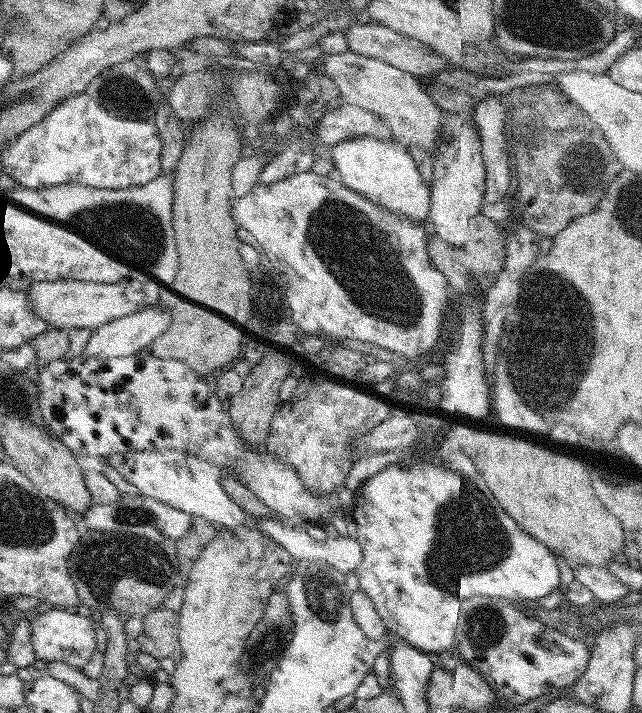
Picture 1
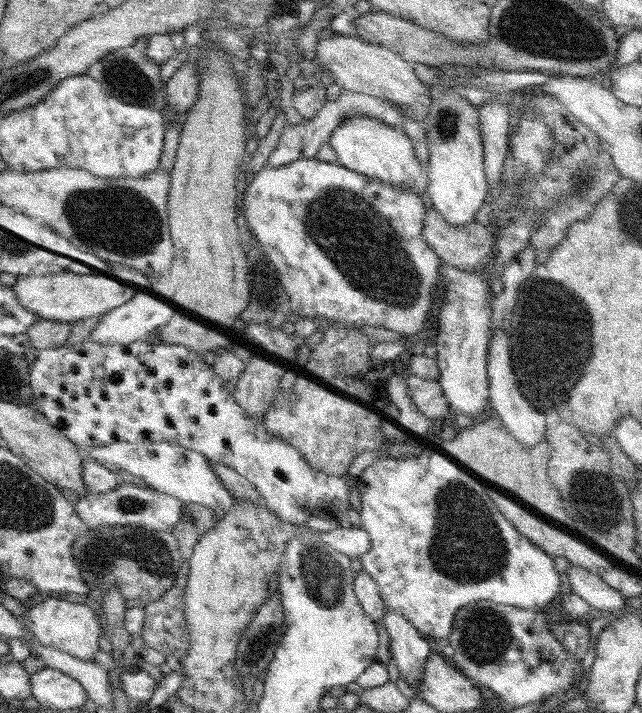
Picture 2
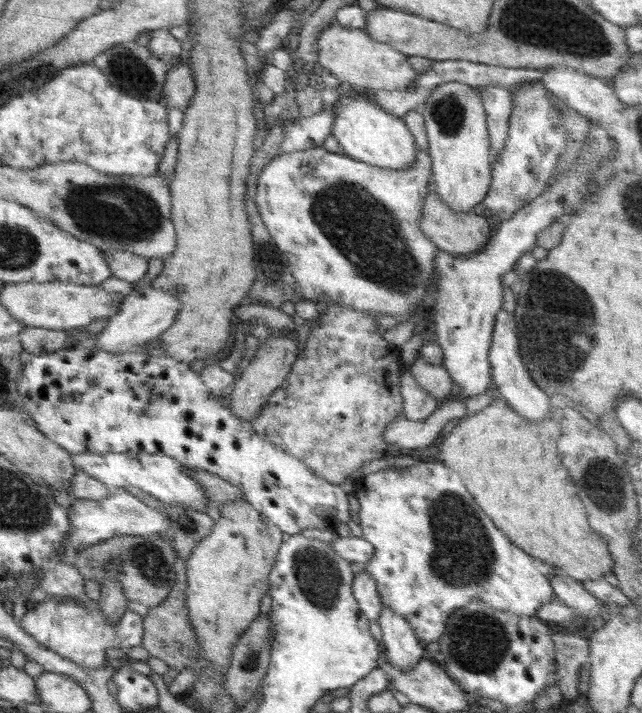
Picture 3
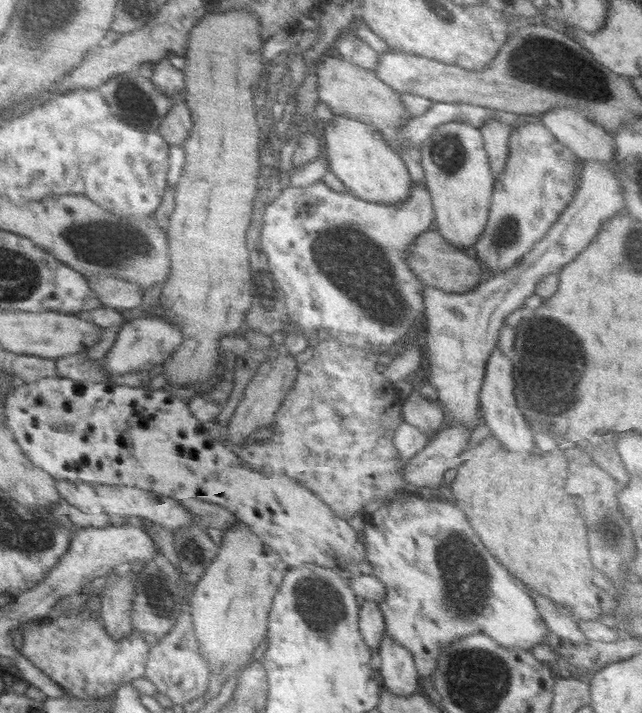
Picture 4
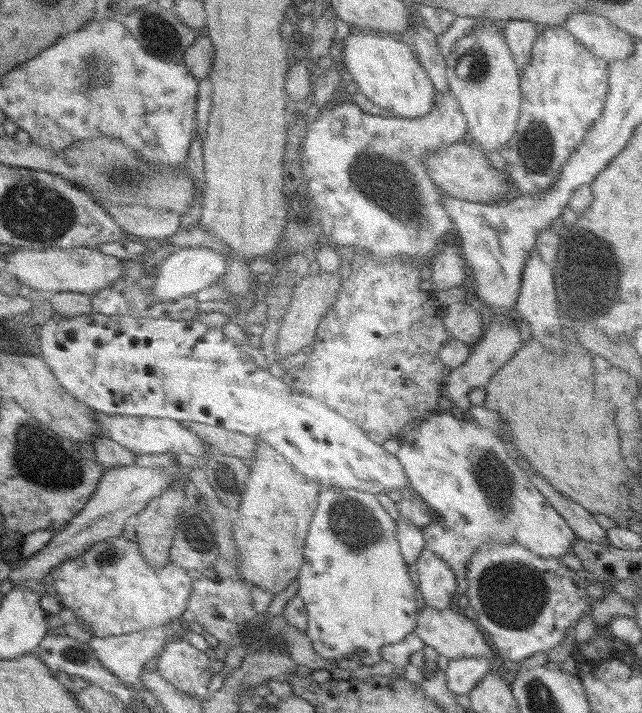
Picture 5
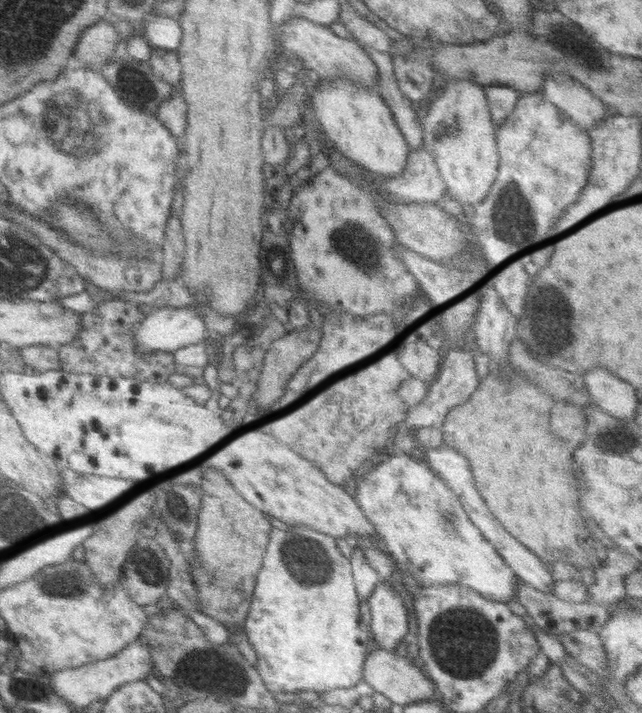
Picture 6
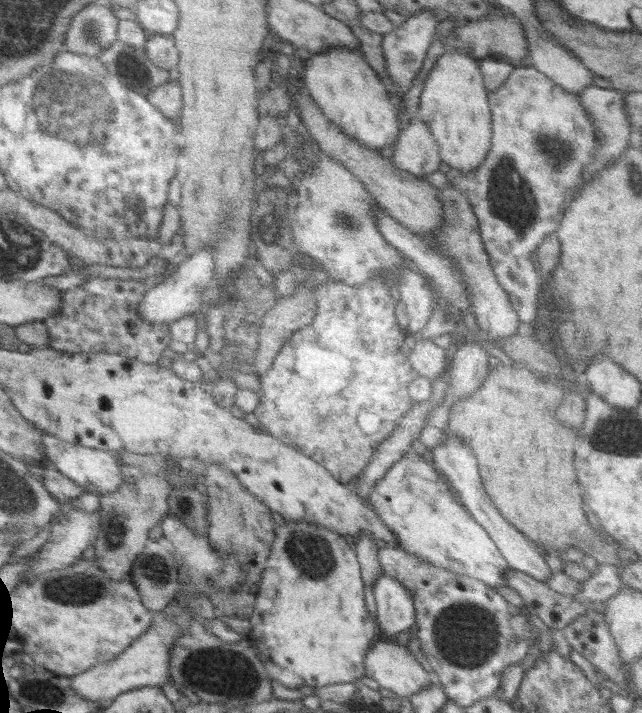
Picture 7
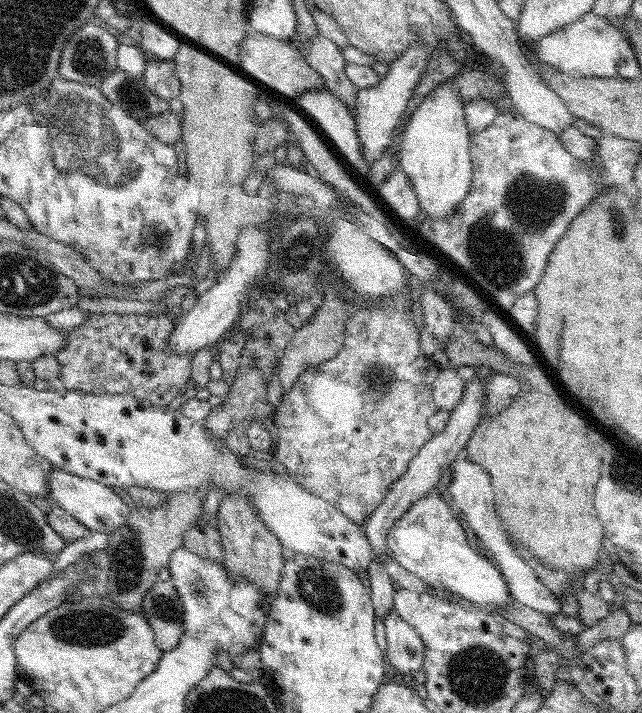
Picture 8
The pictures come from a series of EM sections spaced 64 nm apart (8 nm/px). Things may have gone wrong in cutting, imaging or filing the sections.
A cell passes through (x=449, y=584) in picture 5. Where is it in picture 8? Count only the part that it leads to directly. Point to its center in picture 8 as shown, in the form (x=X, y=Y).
(x=405, y=649)

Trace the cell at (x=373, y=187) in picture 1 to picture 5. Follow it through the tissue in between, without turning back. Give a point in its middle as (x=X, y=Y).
(x=384, y=69)

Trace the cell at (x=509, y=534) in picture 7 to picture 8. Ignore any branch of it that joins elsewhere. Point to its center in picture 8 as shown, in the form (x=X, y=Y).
(x=473, y=496)

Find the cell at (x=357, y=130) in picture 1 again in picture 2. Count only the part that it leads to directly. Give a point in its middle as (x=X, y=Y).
(x=299, y=141)

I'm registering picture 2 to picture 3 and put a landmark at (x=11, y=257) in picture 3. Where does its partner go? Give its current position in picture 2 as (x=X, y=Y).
(x=15, y=250)

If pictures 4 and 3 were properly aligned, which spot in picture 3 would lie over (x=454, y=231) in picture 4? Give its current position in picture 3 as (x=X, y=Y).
(x=455, y=188)

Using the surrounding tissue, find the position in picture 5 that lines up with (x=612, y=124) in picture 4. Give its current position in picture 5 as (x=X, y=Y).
(x=637, y=29)

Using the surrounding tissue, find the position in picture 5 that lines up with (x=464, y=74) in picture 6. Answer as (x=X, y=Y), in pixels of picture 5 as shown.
(x=484, y=8)

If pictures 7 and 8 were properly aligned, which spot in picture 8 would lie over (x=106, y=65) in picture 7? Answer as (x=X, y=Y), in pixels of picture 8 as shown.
(x=105, y=91)

